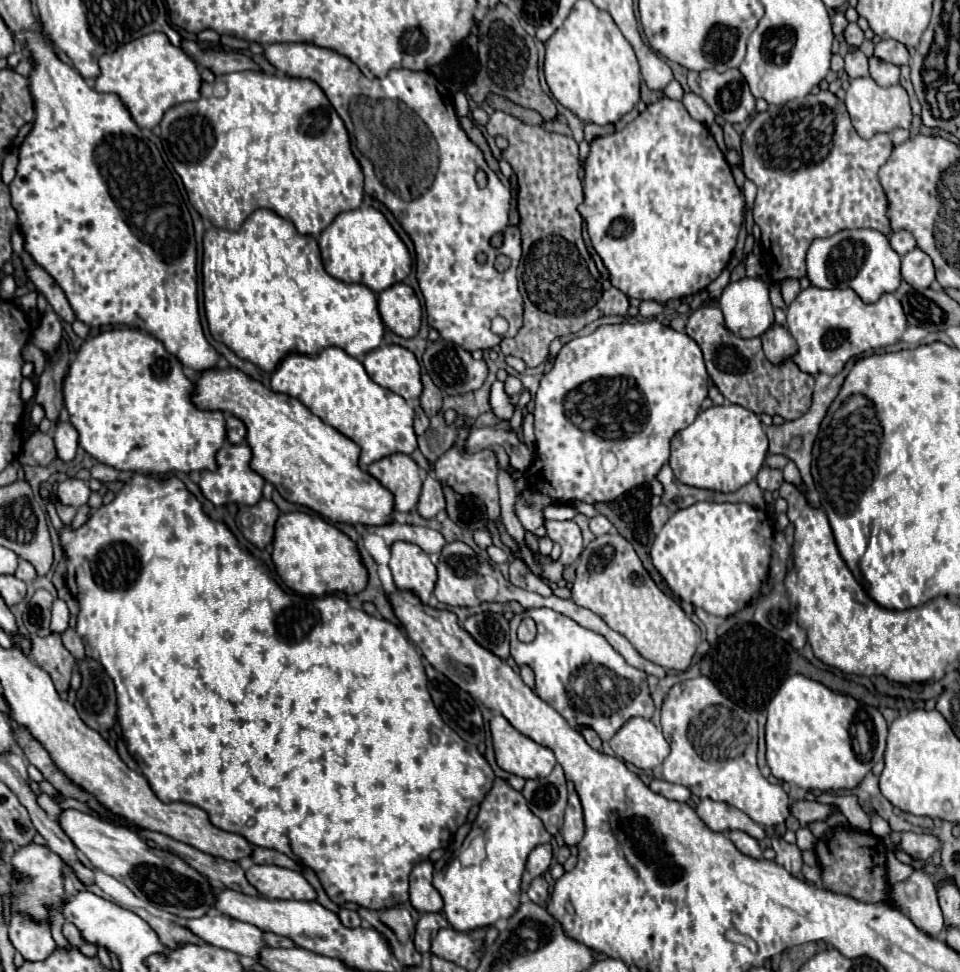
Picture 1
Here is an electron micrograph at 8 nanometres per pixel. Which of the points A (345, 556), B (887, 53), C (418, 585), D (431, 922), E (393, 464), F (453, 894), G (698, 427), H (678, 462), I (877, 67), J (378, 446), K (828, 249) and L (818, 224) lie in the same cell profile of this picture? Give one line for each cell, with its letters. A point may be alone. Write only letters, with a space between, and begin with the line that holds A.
A
B
C
D
E
F
G H
I
J
K
L

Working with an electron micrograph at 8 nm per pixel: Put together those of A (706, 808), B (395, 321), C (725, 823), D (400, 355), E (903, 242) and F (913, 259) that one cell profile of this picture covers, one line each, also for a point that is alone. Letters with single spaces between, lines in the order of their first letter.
A C
B
D
E
F

